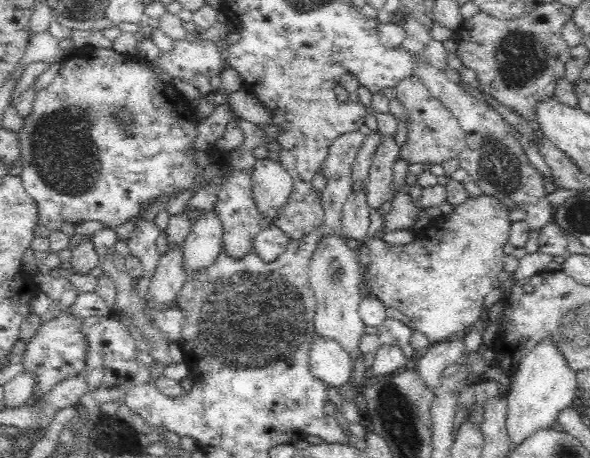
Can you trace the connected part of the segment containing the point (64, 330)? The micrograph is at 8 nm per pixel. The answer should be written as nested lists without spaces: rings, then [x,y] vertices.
[[[63,310],[55,321],[44,323],[43,327],[39,326],[39,331],[27,344],[27,351],[23,355],[23,365],[27,371],[33,371],[37,375],[35,399],[39,399],[43,393],[47,394],[57,387],[61,379],[69,375],[77,375],[79,371],[85,369],[87,344],[79,325],[81,321],[77,321],[76,317],[69,316],[69,313]]]

